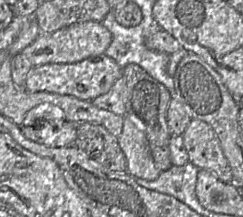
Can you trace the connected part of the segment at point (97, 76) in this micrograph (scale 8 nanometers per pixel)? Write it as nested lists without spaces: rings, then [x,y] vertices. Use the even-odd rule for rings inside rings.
[[[100,55],[72,64],[35,66],[28,74],[23,88],[30,92],[49,92],[92,101],[106,94],[122,77],[122,68],[113,58]]]

